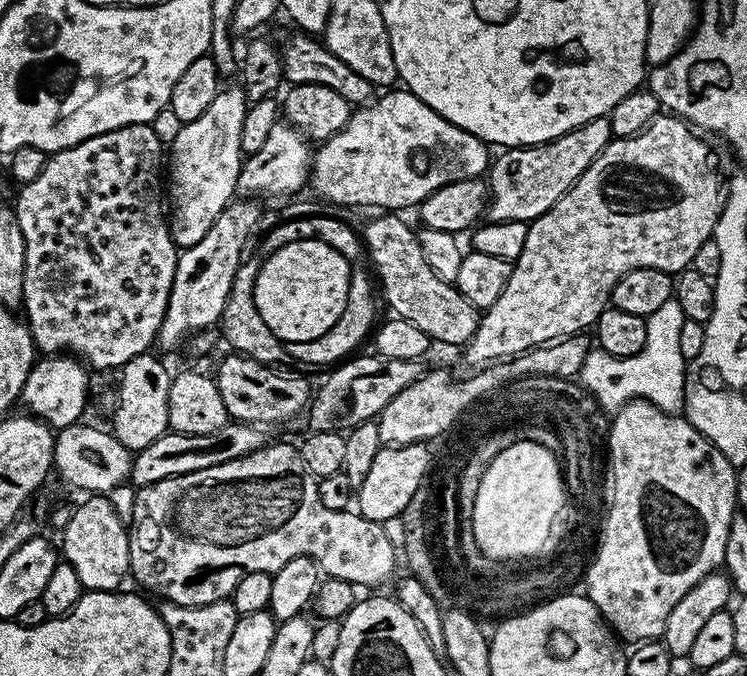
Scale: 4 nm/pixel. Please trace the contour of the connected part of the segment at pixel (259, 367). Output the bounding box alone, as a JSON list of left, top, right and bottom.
[214,354,310,425]

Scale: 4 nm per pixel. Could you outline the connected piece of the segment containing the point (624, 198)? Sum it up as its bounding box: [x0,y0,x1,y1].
[466,114,726,366]

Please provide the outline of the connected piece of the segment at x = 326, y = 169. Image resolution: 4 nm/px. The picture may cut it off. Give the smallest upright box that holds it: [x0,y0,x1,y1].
[310,90,490,210]

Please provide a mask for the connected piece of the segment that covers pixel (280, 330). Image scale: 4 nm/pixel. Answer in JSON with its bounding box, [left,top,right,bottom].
[252,240,352,345]

